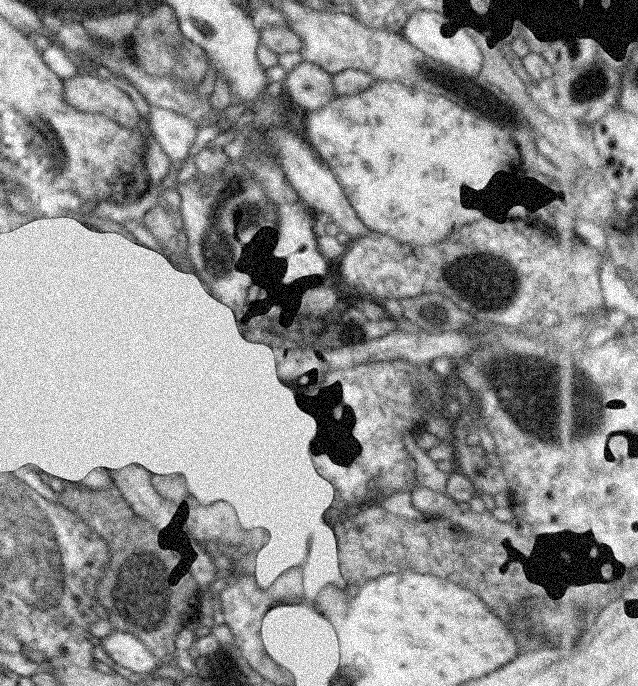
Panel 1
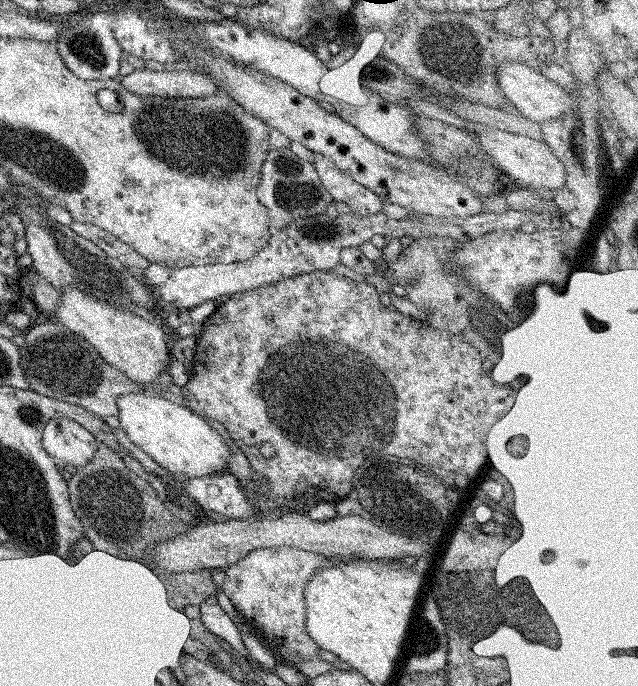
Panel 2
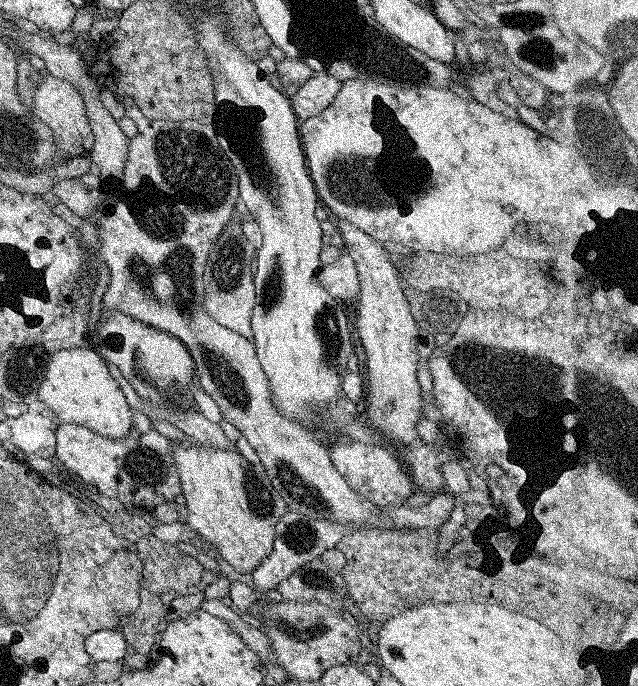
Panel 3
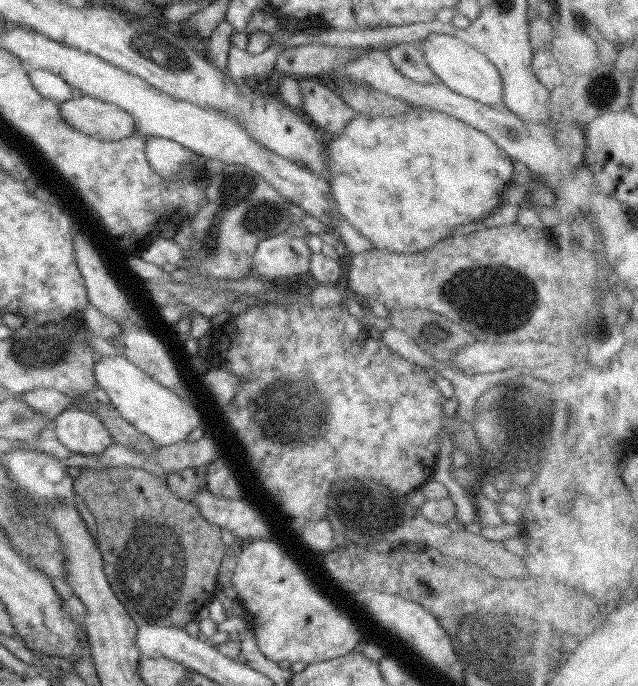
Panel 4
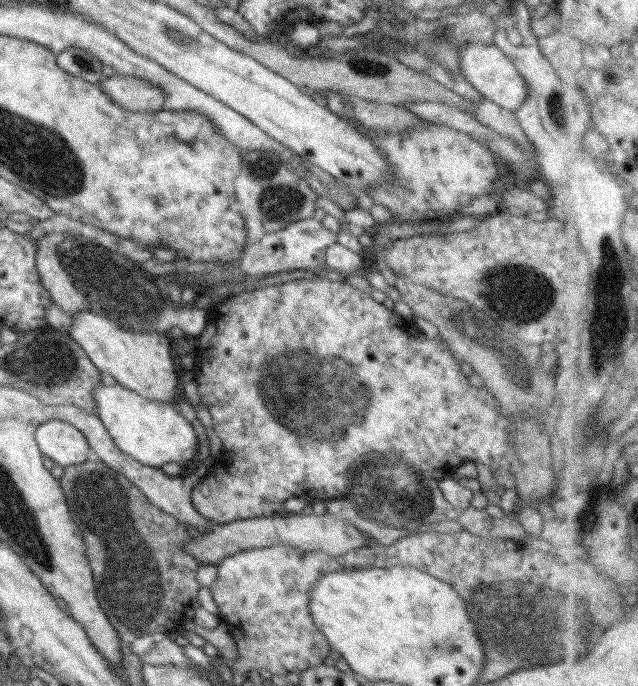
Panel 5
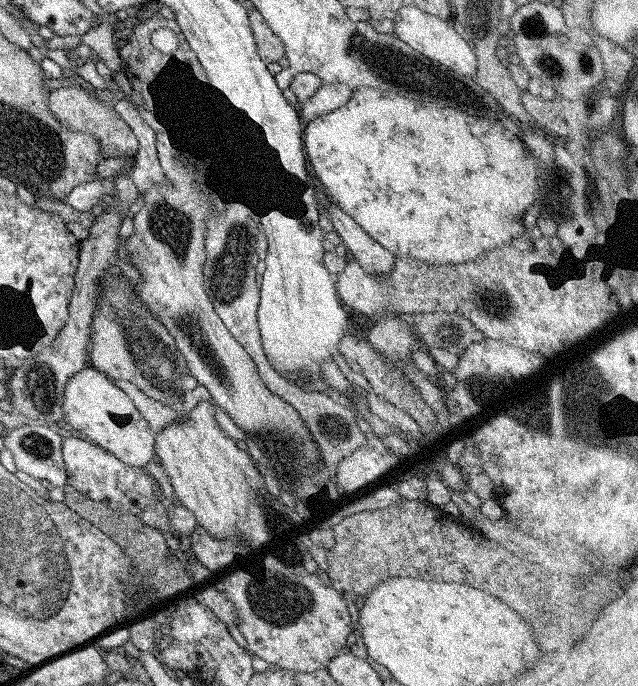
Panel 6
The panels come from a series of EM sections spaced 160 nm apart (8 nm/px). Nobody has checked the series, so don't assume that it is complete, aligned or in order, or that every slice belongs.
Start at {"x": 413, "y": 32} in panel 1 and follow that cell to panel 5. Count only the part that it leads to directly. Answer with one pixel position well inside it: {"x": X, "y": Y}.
{"x": 498, "y": 79}

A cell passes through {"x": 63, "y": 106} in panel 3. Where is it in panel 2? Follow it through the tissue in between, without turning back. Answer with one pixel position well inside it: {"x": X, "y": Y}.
{"x": 155, "y": 83}

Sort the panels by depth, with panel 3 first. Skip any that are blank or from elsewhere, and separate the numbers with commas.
3, 6, 1, 4, 5, 2

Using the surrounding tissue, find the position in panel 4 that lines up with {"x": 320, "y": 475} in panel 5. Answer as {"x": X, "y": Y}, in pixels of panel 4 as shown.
{"x": 292, "y": 498}

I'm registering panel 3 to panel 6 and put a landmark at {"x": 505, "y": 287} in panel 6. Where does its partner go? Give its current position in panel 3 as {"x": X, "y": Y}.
{"x": 494, "y": 269}

